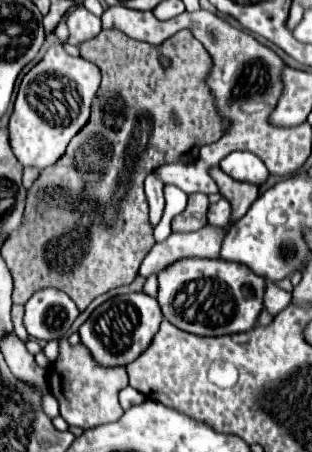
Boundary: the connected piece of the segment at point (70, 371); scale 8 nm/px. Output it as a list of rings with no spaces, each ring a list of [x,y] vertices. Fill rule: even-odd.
[[[60,340],[60,356],[48,374],[50,392],[60,404],[60,414],[70,426],[80,426],[84,430],[116,422],[124,410],[118,404],[118,392],[128,386],[128,376],[124,368],[102,368],[94,362],[90,350],[84,344],[70,346],[68,340]]]

